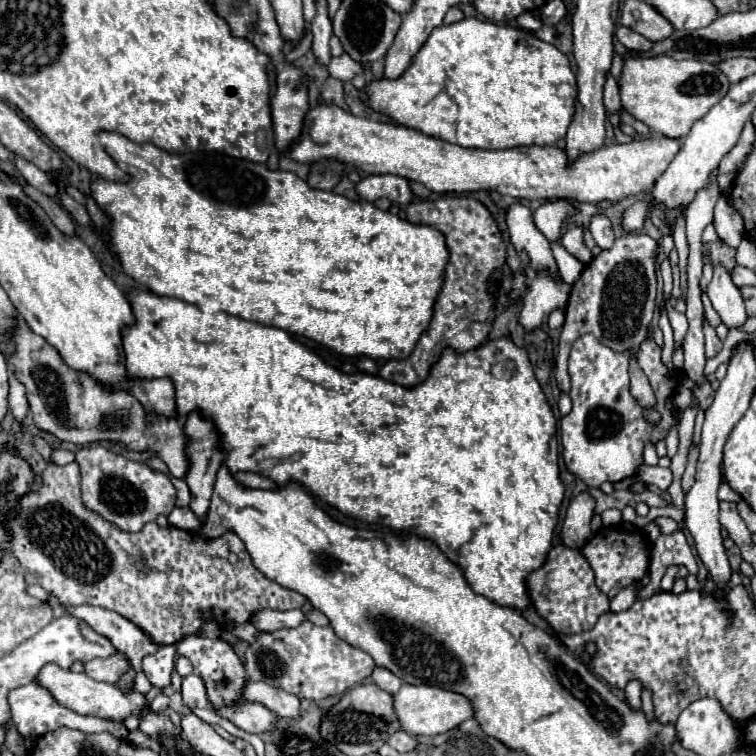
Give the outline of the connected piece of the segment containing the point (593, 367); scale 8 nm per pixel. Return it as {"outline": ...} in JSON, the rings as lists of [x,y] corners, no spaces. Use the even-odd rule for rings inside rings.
{"outline":[[[585,334],[581,336],[573,348],[571,348],[571,356],[569,356],[569,376],[571,376],[571,400],[573,400],[573,410],[563,416],[561,420],[561,446],[563,446],[563,460],[565,460],[565,466],[571,474],[579,476],[587,486],[591,488],[597,488],[601,486],[605,480],[609,482],[619,482],[627,476],[631,476],[631,472],[635,472],[635,468],[639,464],[643,464],[643,446],[647,440],[651,440],[653,444],[661,438],[667,436],[669,428],[673,426],[673,416],[671,412],[667,410],[665,406],[665,400],[669,396],[673,396],[677,384],[679,384],[679,376],[681,372],[677,374],[669,374],[665,364],[661,362],[661,348],[653,342],[653,338],[647,338],[643,344],[641,344],[641,352],[639,352],[639,366],[641,370],[647,374],[649,378],[649,384],[655,392],[655,398],[657,398],[657,412],[661,414],[661,420],[657,424],[651,424],[643,418],[643,408],[641,404],[629,394],[629,374],[627,374],[627,368],[629,368],[629,356],[627,354],[617,354],[617,352],[611,352],[611,348],[599,344],[595,340],[595,336],[591,334]]]}

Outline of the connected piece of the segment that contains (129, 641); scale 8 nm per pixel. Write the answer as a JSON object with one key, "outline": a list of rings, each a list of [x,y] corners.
{"outline":[[[87,604],[85,606],[65,606],[65,608],[75,618],[87,622],[97,634],[103,634],[105,638],[109,638],[111,644],[115,644],[115,648],[129,658],[129,662],[137,670],[137,680],[135,680],[137,692],[145,694],[151,690],[151,682],[141,672],[141,660],[143,656],[157,652],[159,650],[157,644],[151,644],[151,640],[147,640],[147,636],[139,632],[135,624],[131,624],[129,620],[123,620],[123,616],[115,612],[107,612],[105,608],[95,608]]]}

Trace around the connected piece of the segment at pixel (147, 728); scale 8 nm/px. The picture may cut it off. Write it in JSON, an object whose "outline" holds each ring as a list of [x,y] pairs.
{"outline":[[[147,710],[141,716],[139,730],[149,734],[149,736],[157,736],[157,734],[167,734],[167,736],[175,734],[175,736],[179,736],[179,730],[173,726],[173,722],[165,714],[153,714],[151,710]]]}

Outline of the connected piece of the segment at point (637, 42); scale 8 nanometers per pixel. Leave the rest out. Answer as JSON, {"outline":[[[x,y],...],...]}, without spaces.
{"outline":[[[619,26],[619,28],[617,28],[617,40],[619,40],[621,44],[625,44],[629,50],[647,52],[647,50],[653,48],[653,42],[651,42],[651,40],[643,38],[641,34],[637,34],[637,32],[633,32],[633,30],[625,28],[625,26]]]}

